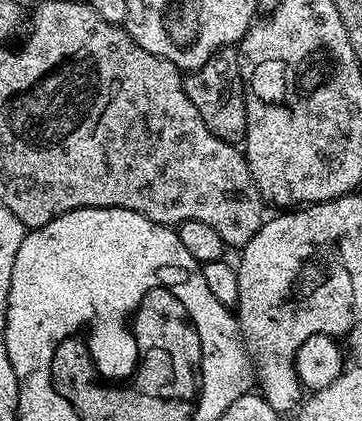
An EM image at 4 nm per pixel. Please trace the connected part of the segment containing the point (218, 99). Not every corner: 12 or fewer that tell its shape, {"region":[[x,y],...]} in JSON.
{"region":[[235,47],[184,76],[210,134],[243,141],[246,76]]}

